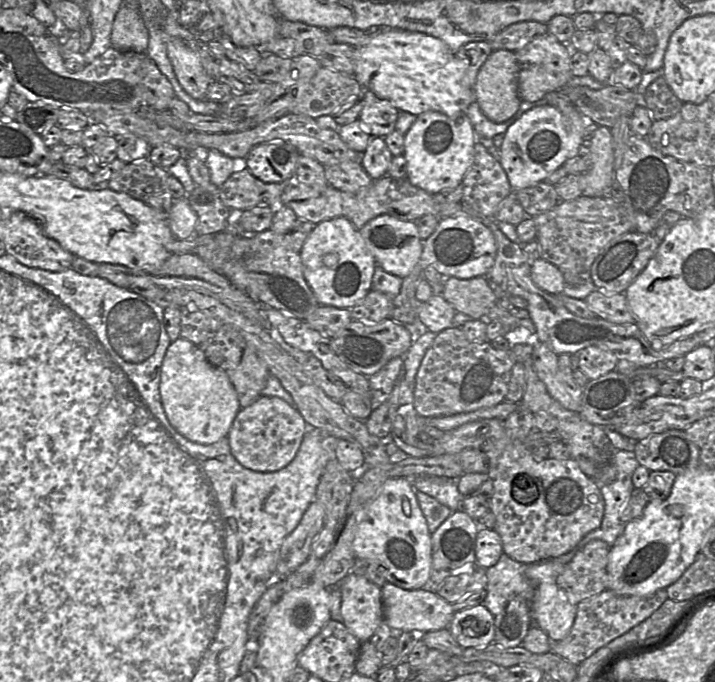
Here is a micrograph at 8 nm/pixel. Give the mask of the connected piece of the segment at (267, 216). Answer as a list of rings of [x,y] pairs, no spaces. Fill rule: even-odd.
[[[256,206],[247,210],[233,211],[228,217],[228,224],[224,231],[252,238],[256,234],[270,229],[273,216],[272,207]]]

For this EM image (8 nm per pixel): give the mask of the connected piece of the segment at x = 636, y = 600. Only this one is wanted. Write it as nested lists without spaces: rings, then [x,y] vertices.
[[[659,589],[648,596],[625,596],[612,590],[604,590],[577,605],[576,617],[570,632],[564,639],[552,641],[549,652],[561,656],[574,665],[579,665],[595,651],[651,616],[667,599],[665,589]]]

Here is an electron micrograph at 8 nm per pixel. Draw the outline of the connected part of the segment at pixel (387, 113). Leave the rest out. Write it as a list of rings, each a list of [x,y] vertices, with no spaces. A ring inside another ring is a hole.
[[[370,90],[363,92],[364,106],[359,120],[372,137],[385,138],[396,130],[399,110]]]

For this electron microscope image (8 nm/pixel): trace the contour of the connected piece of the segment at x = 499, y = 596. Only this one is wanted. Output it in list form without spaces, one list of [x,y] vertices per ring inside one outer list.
[[[503,553],[500,556],[500,559],[496,565],[486,569],[487,580],[488,580],[487,597],[484,600],[483,605],[494,616],[499,615],[504,610],[506,604],[516,596],[521,596],[521,597],[525,598],[527,600],[527,602],[530,603],[530,610],[531,610],[531,602],[534,597],[534,588],[533,588],[533,584],[525,576],[526,566],[527,566],[527,564],[520,563],[520,562],[510,558],[507,554]]]

